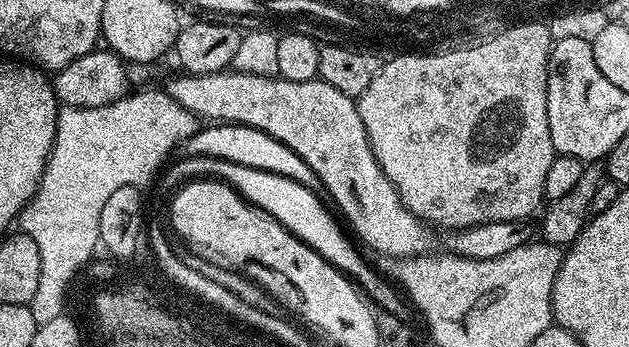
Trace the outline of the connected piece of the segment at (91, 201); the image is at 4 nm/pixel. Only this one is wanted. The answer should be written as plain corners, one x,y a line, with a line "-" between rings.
165,90
137,92
134,96
126,94
107,106
62,107
58,111
55,142
45,163
37,192
29,199
29,205
21,211
19,217
20,231
29,236
39,249
39,290
35,290
35,298
31,298
28,305
31,314
35,314
38,325
51,322
51,318
59,318
66,311
65,298
70,295
71,290
65,287
65,280
77,280
80,268
94,259
99,248
99,214
103,214
107,198
111,198
111,194
115,194
119,186
136,188
145,186
153,175
154,179
177,145
191,138
198,127
199,118
191,110
175,102
175,98
171,98

